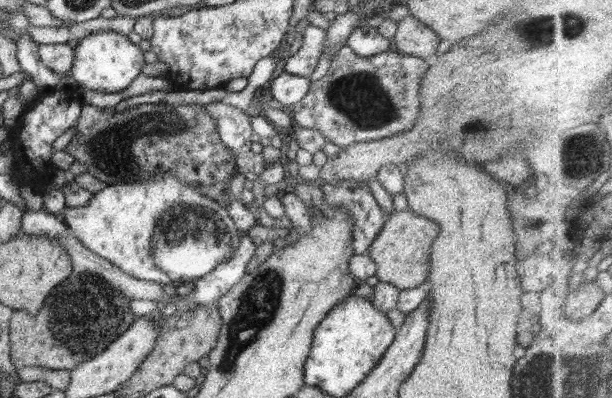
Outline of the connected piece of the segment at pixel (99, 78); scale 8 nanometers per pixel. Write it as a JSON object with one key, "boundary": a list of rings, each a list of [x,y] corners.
{"boundary":[[[102,30],[92,32],[80,38],[79,41],[74,49],[70,75],[80,87],[114,93],[125,90],[142,73],[145,64],[144,52],[138,44],[128,40],[127,35],[114,32],[114,30]]]}

